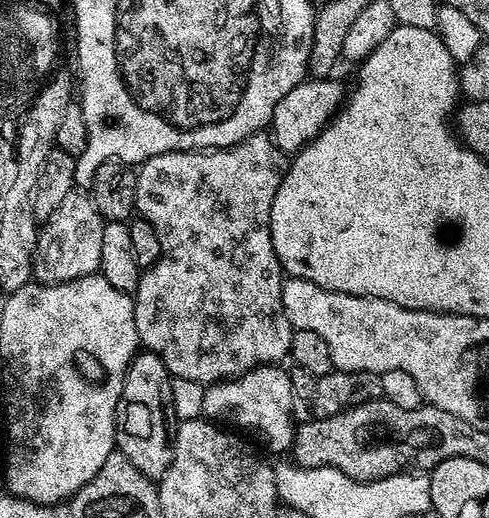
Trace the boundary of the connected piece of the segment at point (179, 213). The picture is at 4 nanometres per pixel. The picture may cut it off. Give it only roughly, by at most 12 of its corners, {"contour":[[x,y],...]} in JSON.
{"contour":[[254,134],[136,171],[139,346],[211,385],[289,354]]}

